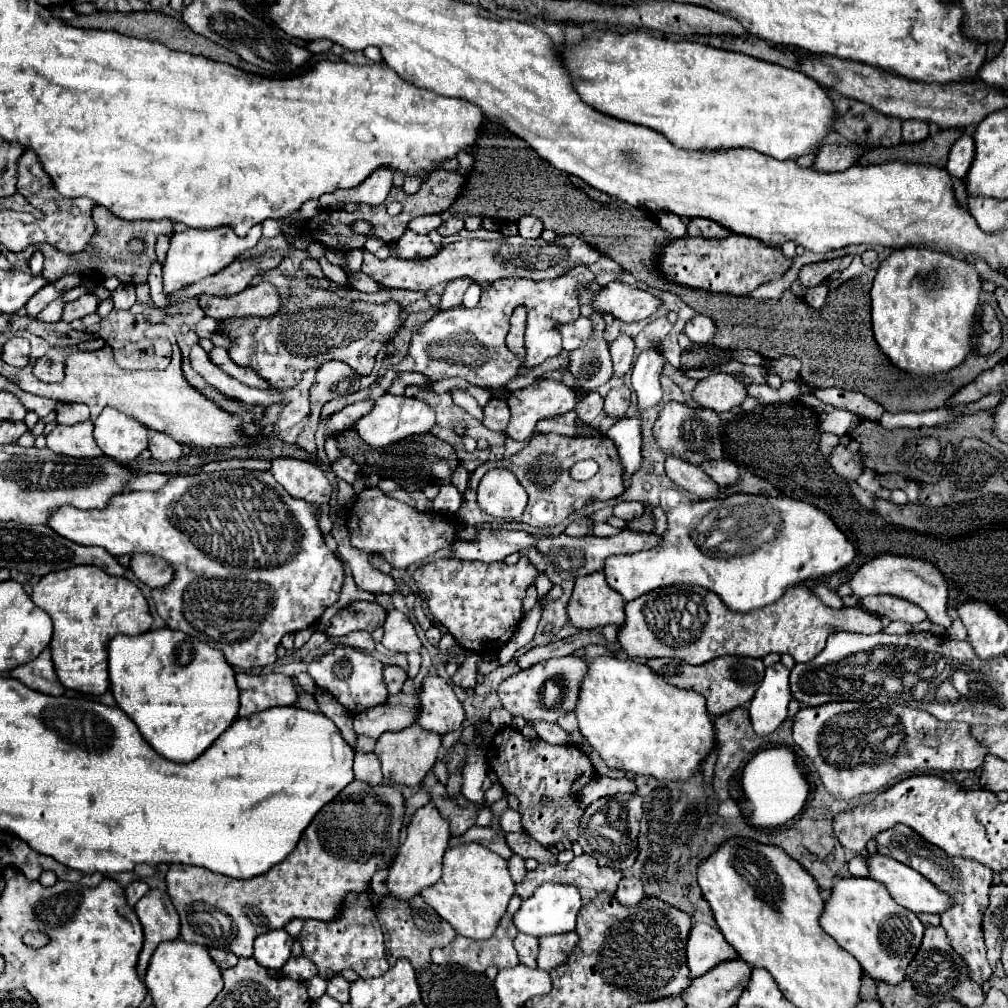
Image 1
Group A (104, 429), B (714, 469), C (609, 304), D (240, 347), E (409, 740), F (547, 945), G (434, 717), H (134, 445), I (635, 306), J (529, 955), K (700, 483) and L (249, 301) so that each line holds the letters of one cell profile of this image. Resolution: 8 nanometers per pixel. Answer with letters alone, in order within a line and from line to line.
A H
B
C I
D
E
F
G
J
K
L

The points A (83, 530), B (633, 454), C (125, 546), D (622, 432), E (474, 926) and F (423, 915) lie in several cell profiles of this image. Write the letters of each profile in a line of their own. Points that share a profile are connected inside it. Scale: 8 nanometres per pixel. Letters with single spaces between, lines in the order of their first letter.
A C
B D
E
F

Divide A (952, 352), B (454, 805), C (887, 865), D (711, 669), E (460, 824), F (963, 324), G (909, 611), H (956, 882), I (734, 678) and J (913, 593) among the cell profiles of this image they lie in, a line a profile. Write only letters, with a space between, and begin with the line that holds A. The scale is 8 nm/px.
A F
B E
C
D I
G
H
J

